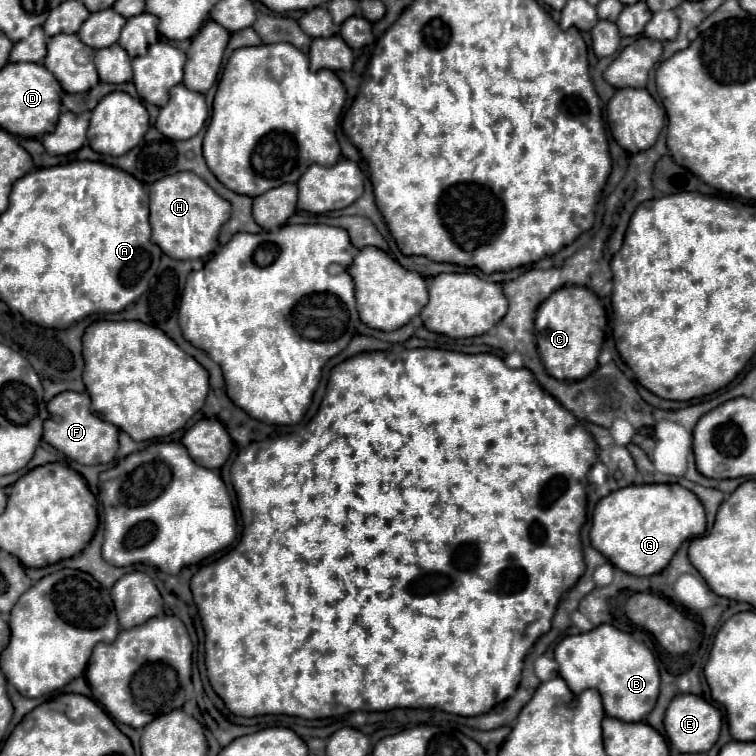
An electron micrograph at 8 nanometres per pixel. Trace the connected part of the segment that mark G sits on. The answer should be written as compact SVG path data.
M640 484L602 498L592 514L590 542L616 568L634 576L652 576L668 566L684 540L706 532L700 500L680 484Z

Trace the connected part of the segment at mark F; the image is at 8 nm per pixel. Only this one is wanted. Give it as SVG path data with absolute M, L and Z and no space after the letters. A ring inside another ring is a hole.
M62 392L48 402L48 420L44 422L44 440L58 452L80 464L108 464L118 452L118 428L100 420L90 410L90 396L80 392Z

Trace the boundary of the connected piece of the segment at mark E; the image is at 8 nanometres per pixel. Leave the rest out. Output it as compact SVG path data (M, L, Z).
M694 694L676 696L670 702L670 708L666 710L666 718L664 718L664 730L668 742L678 752L688 752L688 754L706 754L716 744L720 726L722 726L720 710L708 704L702 696L694 696Z

